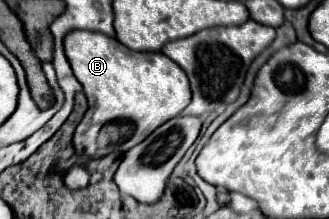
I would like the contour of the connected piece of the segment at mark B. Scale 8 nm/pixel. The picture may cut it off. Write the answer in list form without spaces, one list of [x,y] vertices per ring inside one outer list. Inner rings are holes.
[[[81,29],[71,31],[63,39],[63,45],[69,65],[89,101],[89,109],[73,135],[79,155],[97,159],[113,151],[125,153],[153,129],[179,115],[191,101],[187,75],[163,53],[131,51],[105,33]]]

